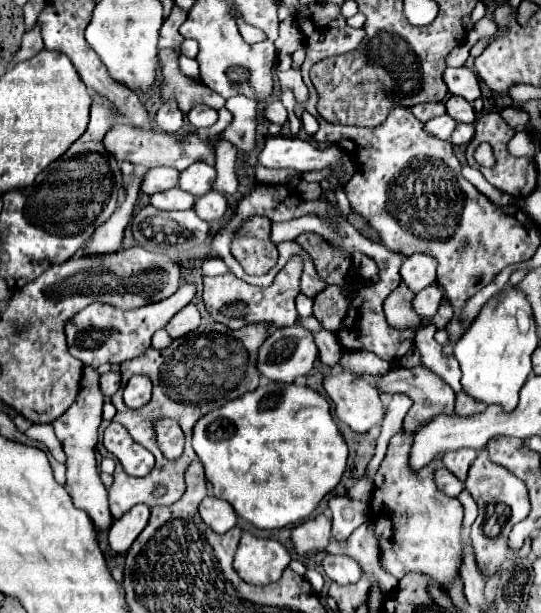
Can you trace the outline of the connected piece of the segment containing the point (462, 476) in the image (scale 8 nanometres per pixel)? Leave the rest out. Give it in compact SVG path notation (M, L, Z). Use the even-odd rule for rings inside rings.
M462 449L462 451L456 451L456 453L448 453L442 463L444 463L444 467L448 471L452 471L464 483L466 481L466 475L468 475L468 469L474 463L476 455L478 453L474 449Z

